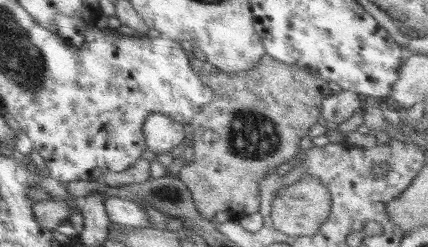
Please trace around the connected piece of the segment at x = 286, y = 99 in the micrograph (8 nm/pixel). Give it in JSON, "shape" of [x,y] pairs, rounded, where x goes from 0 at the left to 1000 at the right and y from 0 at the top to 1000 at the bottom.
{"shape":[[[453,227],[439,239],[444,271],[467,304],[472,336],[498,356],[502,405],[472,429],[439,498],[453,551],[453,644],[423,676],[416,717],[444,765],[458,846],[481,887],[500,895],[509,858],[533,854],[544,874],[605,858],[607,745],[617,729],[617,704],[626,700],[621,680],[650,680],[678,648],[692,656],[701,619],[701,567],[743,494],[752,413],[778,385],[783,360],[757,312],[720,291],[717,279],[645,251],[631,227],[617,227],[593,271],[556,296],[509,283],[491,251],[467,251]]]}

